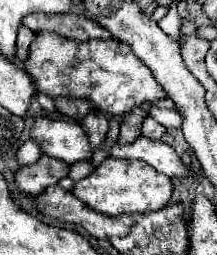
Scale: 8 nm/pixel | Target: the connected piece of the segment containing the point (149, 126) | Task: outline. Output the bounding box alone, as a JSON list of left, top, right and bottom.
[141,117,165,139]

